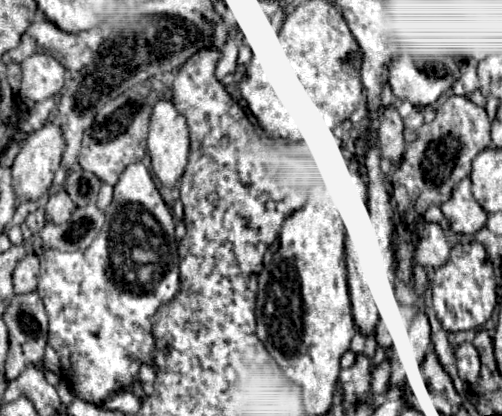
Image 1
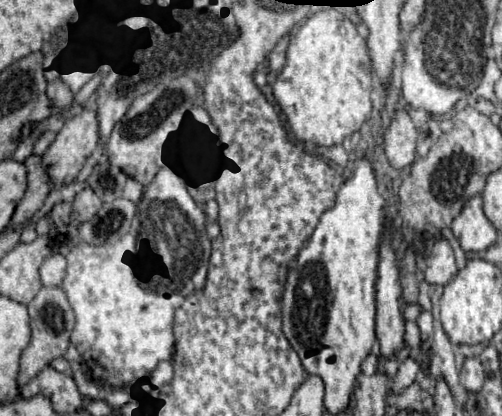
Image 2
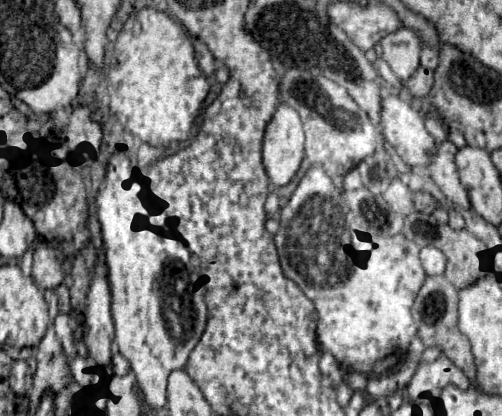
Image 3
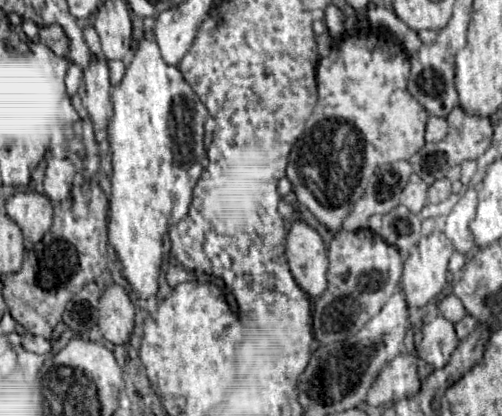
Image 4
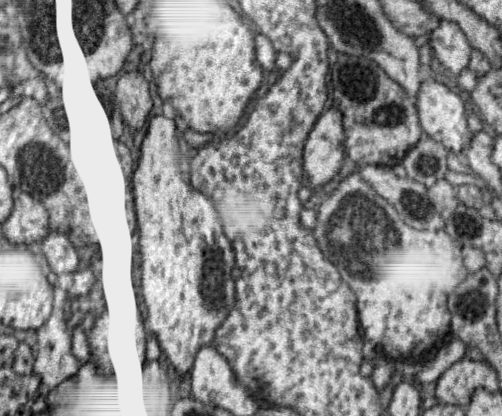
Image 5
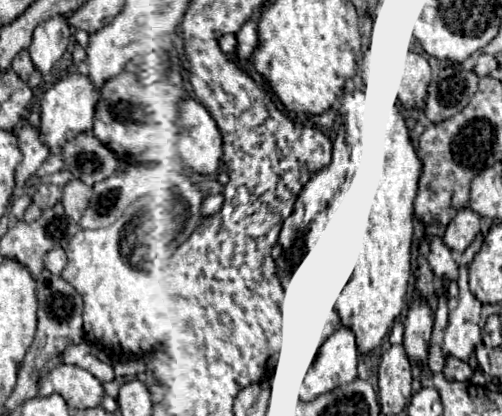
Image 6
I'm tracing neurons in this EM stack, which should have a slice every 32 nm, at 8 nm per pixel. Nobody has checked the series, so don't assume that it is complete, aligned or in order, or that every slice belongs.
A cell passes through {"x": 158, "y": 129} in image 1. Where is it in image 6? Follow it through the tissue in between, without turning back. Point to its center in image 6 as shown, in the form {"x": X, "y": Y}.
{"x": 202, "y": 140}

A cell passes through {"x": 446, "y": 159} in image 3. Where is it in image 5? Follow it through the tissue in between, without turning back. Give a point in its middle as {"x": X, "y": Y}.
{"x": 478, "y": 155}

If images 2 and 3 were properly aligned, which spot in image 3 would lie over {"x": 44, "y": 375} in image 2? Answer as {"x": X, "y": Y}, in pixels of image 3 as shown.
{"x": 446, "y": 363}

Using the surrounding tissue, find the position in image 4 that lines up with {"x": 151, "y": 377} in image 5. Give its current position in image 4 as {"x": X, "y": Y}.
{"x": 113, "y": 42}

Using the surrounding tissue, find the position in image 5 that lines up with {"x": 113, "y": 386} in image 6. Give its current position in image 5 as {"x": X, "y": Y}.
{"x": 424, "y": 384}

